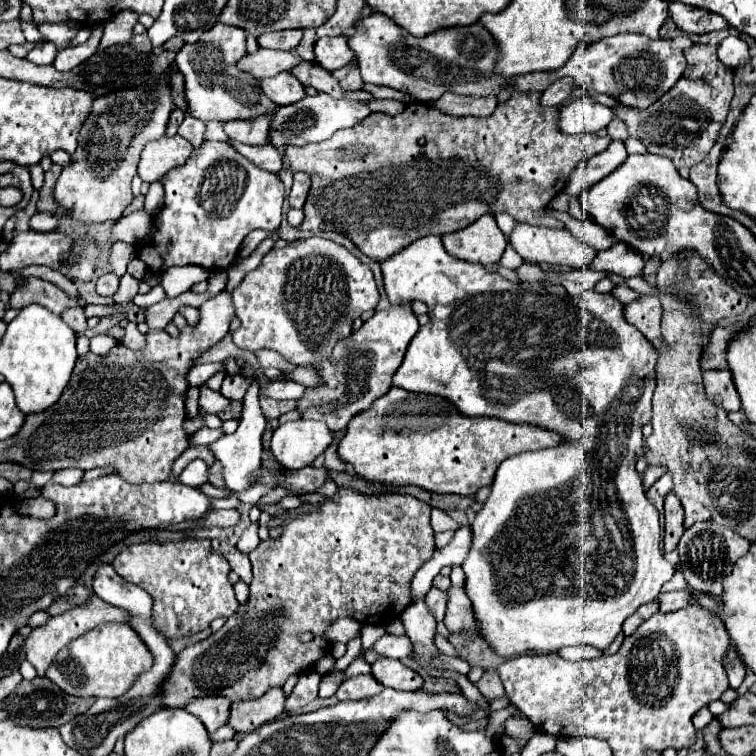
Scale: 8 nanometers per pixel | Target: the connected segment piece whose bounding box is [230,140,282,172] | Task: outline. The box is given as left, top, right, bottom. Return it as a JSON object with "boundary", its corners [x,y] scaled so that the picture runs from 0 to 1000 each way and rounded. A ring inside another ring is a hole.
{"boundary":[[[304,185],[304,190],[320,201],[320,206],[325,206],[331,214],[336,214],[339,220],[349,222],[349,225],[357,225],[357,228],[368,228],[373,222],[373,206],[370,201],[357,193],[357,190],[349,190],[349,193],[325,193],[325,190],[315,190],[310,185]]]}

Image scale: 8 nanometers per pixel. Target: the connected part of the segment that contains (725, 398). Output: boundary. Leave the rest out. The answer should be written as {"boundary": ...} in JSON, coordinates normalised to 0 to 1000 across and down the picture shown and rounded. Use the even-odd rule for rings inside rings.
{"boundary":[[[942,489],[931,492],[934,521],[944,534],[952,534],[960,545],[979,542],[979,524],[974,519],[968,495],[963,489]]]}

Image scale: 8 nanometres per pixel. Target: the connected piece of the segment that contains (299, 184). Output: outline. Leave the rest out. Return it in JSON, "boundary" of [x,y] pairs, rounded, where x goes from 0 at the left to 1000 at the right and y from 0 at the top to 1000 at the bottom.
{"boundary":[[[392,228],[392,230],[389,230],[389,246],[386,246],[386,254],[384,254],[384,259],[381,259],[384,272],[386,272],[386,275],[399,275],[399,272],[402,272],[402,265],[405,265],[407,251],[410,251],[407,230]]]}

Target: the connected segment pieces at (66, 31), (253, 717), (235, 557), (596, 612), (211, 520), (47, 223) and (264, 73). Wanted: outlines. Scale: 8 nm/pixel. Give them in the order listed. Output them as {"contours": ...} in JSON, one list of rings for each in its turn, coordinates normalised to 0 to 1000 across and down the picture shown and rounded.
{"contours":[[[[79,29],[79,32],[50,32],[50,40],[58,45],[61,53],[71,56],[74,61],[85,61],[103,45],[101,29]]],[[[360,910],[339,926],[312,926],[302,958],[312,968],[336,968],[347,958],[365,952],[376,942],[376,929],[373,910]]],[[[288,712],[280,714],[280,725],[302,741],[304,751],[317,762],[320,770],[325,770],[325,772],[333,770],[333,751],[331,751],[328,733],[320,733],[312,722],[307,722],[307,720],[296,717],[296,714],[288,714]]],[[[561,312],[532,333],[516,339],[505,347],[508,378],[516,394],[516,402],[556,397],[566,405],[569,426],[553,437],[545,447],[534,481],[526,487],[521,497],[521,511],[542,516],[542,519],[566,519],[595,529],[608,548],[624,553],[664,553],[677,561],[706,561],[720,569],[730,569],[746,577],[746,582],[735,593],[710,595],[702,601],[689,599],[671,606],[656,622],[656,632],[651,640],[651,653],[646,656],[640,672],[630,680],[624,693],[627,720],[614,741],[611,751],[616,757],[616,786],[624,794],[630,820],[635,825],[635,839],[659,865],[690,865],[698,860],[722,865],[738,862],[746,854],[780,852],[794,860],[807,854],[815,839],[823,833],[823,823],[839,812],[849,799],[870,791],[873,778],[892,762],[889,743],[878,741],[873,730],[873,696],[870,696],[870,675],[854,659],[849,635],[841,624],[841,606],[852,601],[849,585],[849,563],[862,553],[862,521],[868,513],[868,460],[849,444],[849,439],[831,429],[825,421],[825,402],[815,397],[810,389],[791,389],[786,384],[772,386],[770,392],[757,392],[746,384],[746,378],[722,378],[717,373],[683,373],[677,376],[669,368],[659,368],[659,362],[646,360],[638,349],[624,349],[608,341],[601,341],[590,333],[582,312]]],[[[278,675],[270,685],[272,696],[291,696],[291,698],[304,698],[312,696],[317,690],[317,680],[315,675]]],[[[48,280],[37,294],[40,304],[45,304],[45,307],[69,307],[74,302],[74,296],[77,296],[77,288],[69,283],[63,286],[63,280]]],[[[344,63],[339,71],[325,71],[315,87],[317,93],[333,95],[341,106],[347,106],[347,103],[360,103],[370,95],[384,95],[397,82],[399,82],[397,74],[389,69]]]]}

